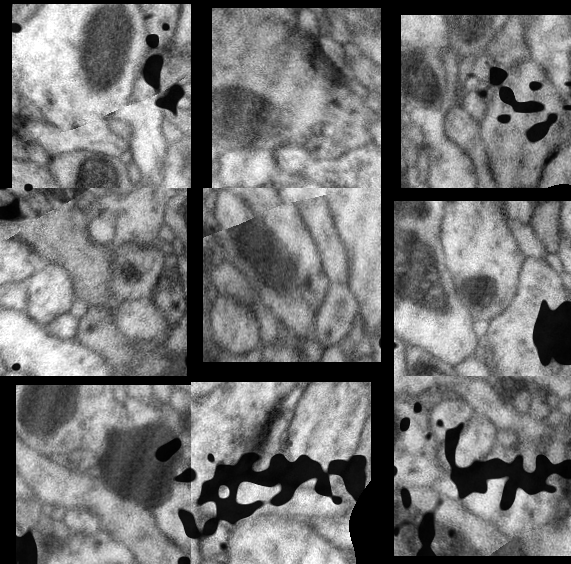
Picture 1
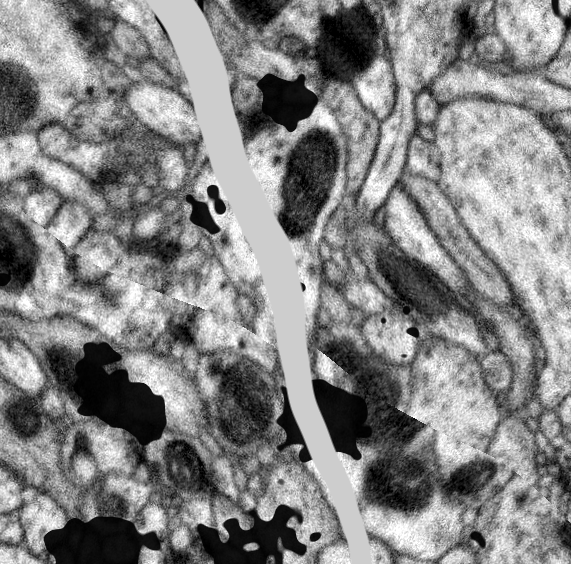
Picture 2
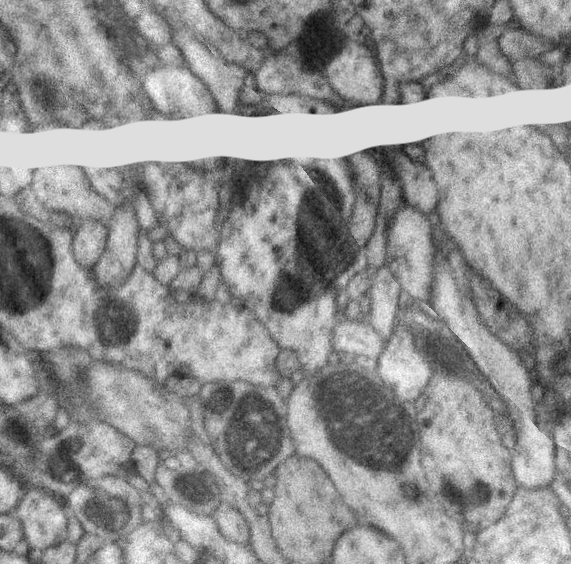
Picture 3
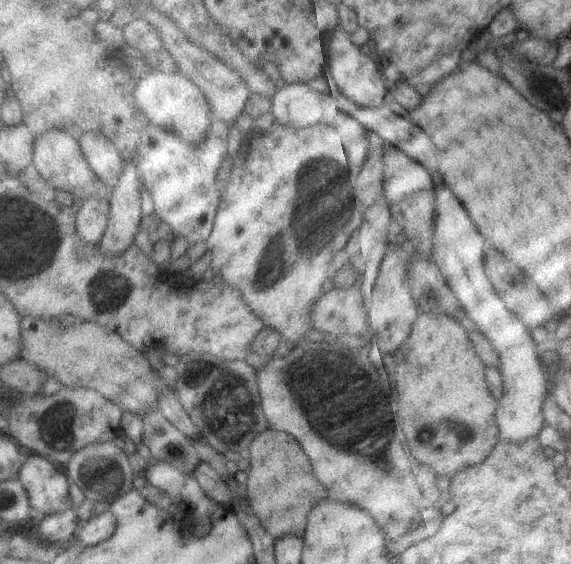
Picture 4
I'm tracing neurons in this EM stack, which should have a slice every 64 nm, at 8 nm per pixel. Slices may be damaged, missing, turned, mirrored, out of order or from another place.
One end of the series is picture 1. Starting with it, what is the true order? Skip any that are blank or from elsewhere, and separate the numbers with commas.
1, 2, 3, 4

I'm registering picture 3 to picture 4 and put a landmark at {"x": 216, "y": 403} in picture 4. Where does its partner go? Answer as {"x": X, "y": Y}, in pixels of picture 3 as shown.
{"x": 239, "y": 431}

